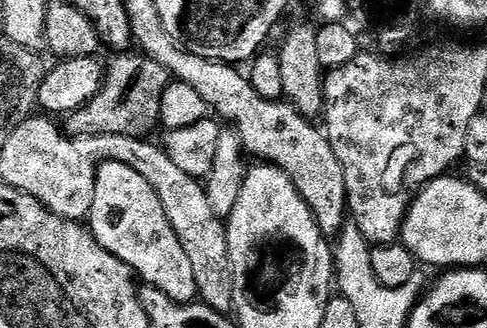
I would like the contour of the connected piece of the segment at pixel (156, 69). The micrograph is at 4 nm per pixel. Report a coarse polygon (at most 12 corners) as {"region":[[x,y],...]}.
{"region":[[124,51],[62,128],[140,137],[160,121],[167,67]]}

